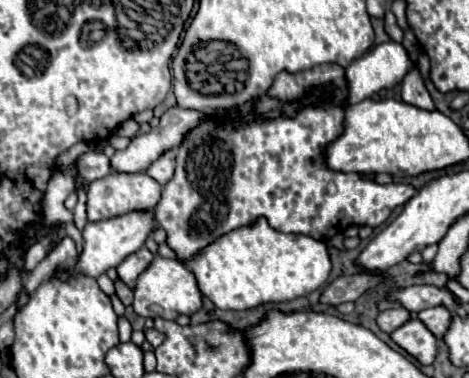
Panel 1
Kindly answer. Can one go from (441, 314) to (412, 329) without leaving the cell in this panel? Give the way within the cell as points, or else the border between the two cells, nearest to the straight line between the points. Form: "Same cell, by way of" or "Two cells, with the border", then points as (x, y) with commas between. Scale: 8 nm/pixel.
Two cells, with the border (419, 318), (421, 322), (425, 323), (425, 326), (429, 327), (429, 330), (431, 330), (431, 332), (438, 338), (439, 342)

